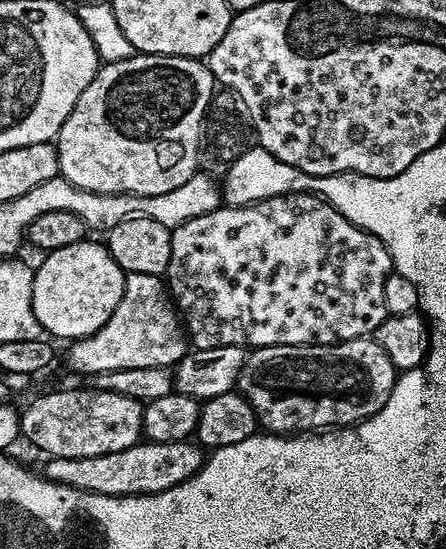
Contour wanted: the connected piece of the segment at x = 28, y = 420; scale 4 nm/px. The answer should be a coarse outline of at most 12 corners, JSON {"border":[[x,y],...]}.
{"border":[[86,387],[38,395],[20,435],[43,456],[143,438],[143,404]]}

